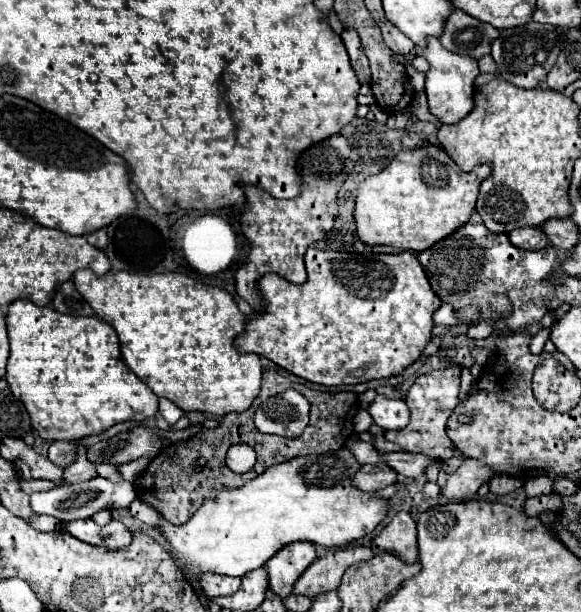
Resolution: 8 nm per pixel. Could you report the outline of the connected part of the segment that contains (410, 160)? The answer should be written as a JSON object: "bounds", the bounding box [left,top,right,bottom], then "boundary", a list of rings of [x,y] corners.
{"bounds":[355,144,491,252],"boundary":[[[427,144],[417,150],[401,152],[385,170],[381,170],[375,176],[369,176],[357,192],[357,206],[355,206],[355,222],[357,222],[357,234],[359,240],[369,246],[393,246],[397,250],[413,250],[421,252],[433,246],[433,242],[439,242],[441,238],[447,238],[453,230],[459,230],[465,222],[469,222],[471,214],[475,212],[475,202],[479,194],[479,186],[485,178],[489,178],[491,168],[487,164],[477,166],[473,172],[465,174],[459,170],[459,166],[451,160],[451,156],[441,148]]]}

